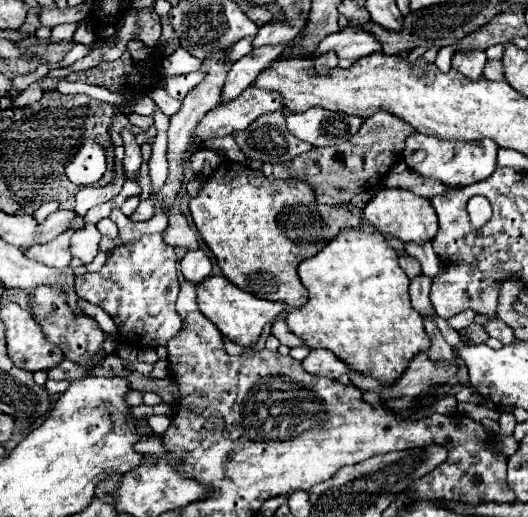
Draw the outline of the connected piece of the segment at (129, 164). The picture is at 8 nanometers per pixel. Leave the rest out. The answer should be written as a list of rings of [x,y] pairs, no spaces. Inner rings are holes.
[[[124,130],[122,132],[122,140],[124,140],[124,148],[126,148],[126,154],[124,154],[124,160],[122,160],[122,166],[124,166],[124,172],[128,178],[132,178],[138,170],[140,170],[140,164],[142,164],[142,154],[140,154],[140,146],[136,144],[134,140],[134,134]]]

